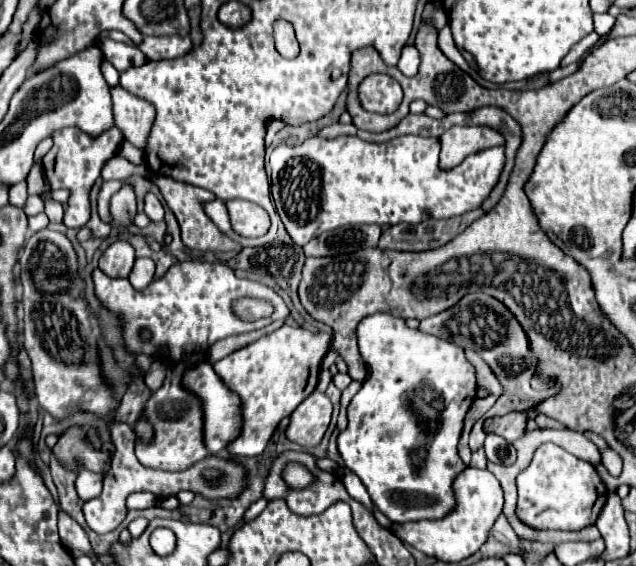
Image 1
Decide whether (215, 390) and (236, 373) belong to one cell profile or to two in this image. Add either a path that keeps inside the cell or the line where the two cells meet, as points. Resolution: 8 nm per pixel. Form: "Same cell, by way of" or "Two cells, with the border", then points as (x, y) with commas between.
Two cells, with the border (212, 364), (217, 375), (221, 376), (225, 387), (241, 400), (241, 430), (238, 432), (237, 438), (233, 439), (224, 448), (224, 453)

